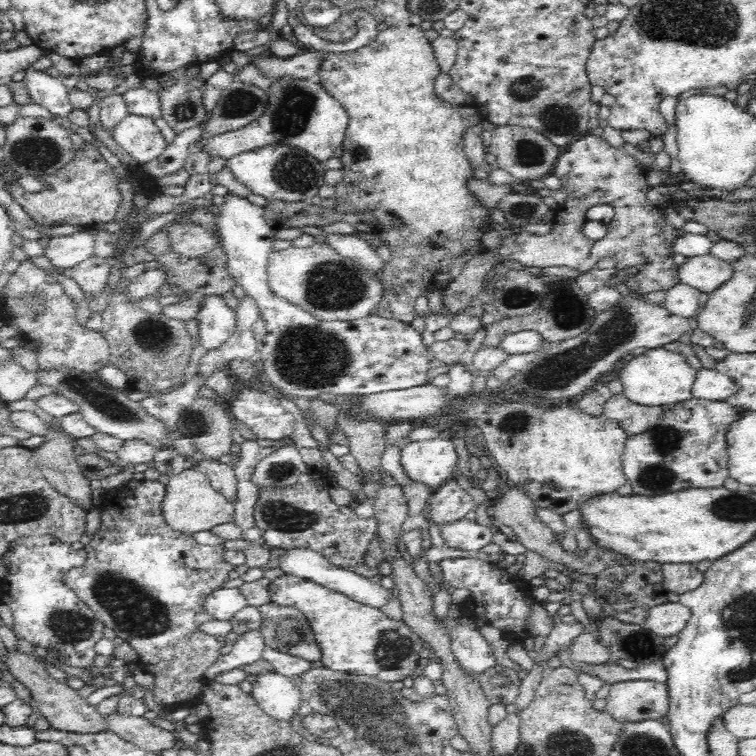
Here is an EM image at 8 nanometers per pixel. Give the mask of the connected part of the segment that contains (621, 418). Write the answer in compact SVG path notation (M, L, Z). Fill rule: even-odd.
M624 393L612 395L606 401L603 416L625 430L627 437L644 434L656 426L661 408L647 408L634 404Z

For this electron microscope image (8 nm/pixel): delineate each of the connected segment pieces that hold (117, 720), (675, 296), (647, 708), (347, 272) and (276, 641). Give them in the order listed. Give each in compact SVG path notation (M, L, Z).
M114 712L106 717L108 731L134 743L142 750L158 755L176 748L176 737L173 731L161 729L145 717L120 717L114 715Z
M681 282L675 284L665 293L664 307L680 318L692 318L700 308L700 289Z
M631 680L613 684L605 710L617 721L658 720L667 716L669 693L665 682Z
M315 241L308 247L291 245L274 251L269 258L268 272L268 285L274 294L325 321L366 318L379 305L385 291L378 273L342 256L326 242Z
M268 603L258 607L261 616L259 628L268 646L314 662L321 654L307 617L294 607Z

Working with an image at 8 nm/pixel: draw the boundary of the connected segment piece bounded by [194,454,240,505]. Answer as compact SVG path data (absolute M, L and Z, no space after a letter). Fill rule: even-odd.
M196 454L194 461L197 461L197 470L208 476L211 486L231 505L240 501L240 493L238 493L238 480L236 480L235 470L233 467L217 461L207 460L203 462L203 458Z

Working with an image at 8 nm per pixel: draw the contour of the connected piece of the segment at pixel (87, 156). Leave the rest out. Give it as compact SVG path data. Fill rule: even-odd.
M85 142L85 151L77 150L71 164L61 168L54 176L45 180L40 192L29 193L22 187L16 187L11 196L20 204L34 221L50 226L79 225L91 226L97 223L112 223L122 204L122 195L116 185L119 183L112 169L106 164L98 149L92 143Z

